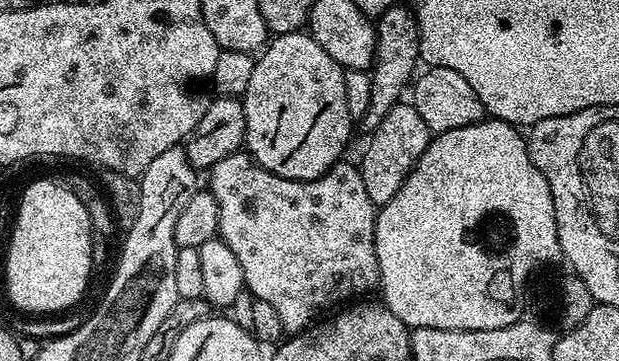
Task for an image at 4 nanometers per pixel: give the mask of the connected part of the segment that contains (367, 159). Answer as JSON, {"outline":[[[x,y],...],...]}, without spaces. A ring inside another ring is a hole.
{"outline":[[[401,103],[389,111],[386,119],[382,119],[382,123],[378,123],[376,129],[371,130],[369,137],[372,138],[364,149],[364,158],[358,161],[358,168],[362,175],[362,183],[366,183],[366,192],[379,207],[390,203],[390,199],[398,195],[402,183],[416,168],[418,159],[422,159],[430,134],[416,108],[410,103]]]}

